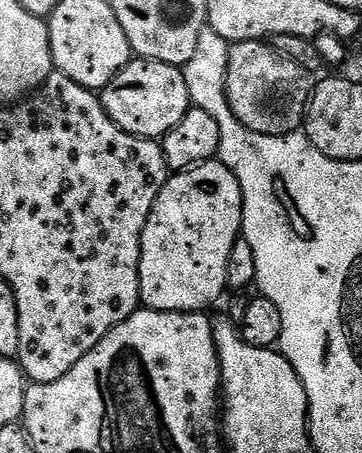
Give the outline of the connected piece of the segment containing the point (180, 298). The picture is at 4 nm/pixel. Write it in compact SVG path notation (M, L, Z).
M219 159L169 175L140 239L141 305L159 312L208 310L228 288L226 262L234 242L241 239L243 223L242 190Z

